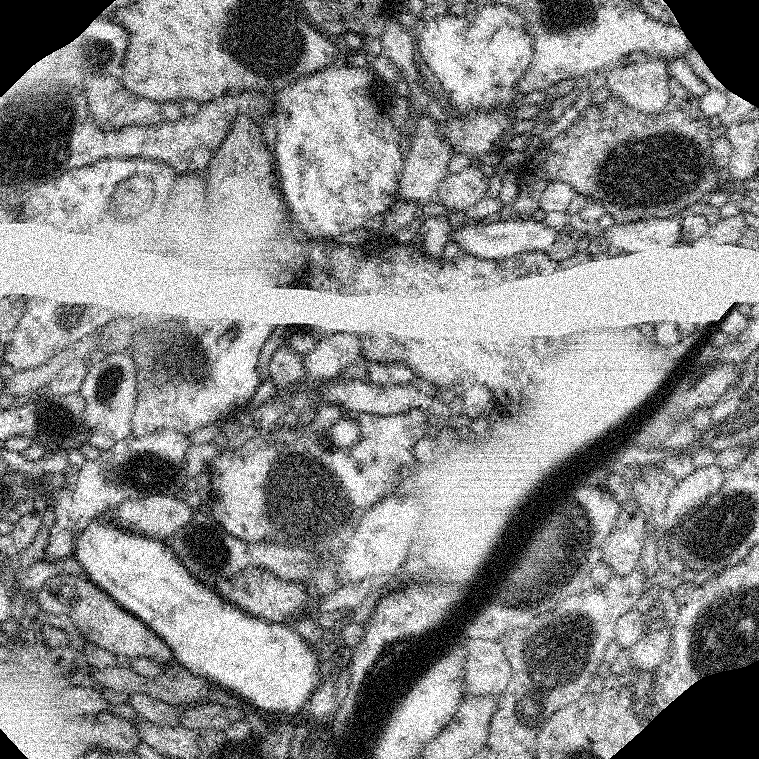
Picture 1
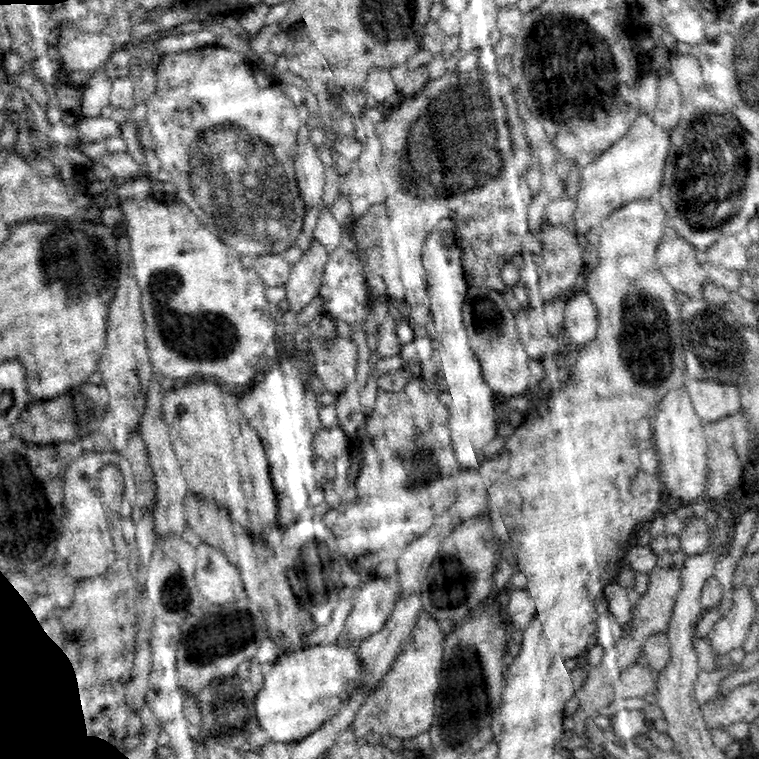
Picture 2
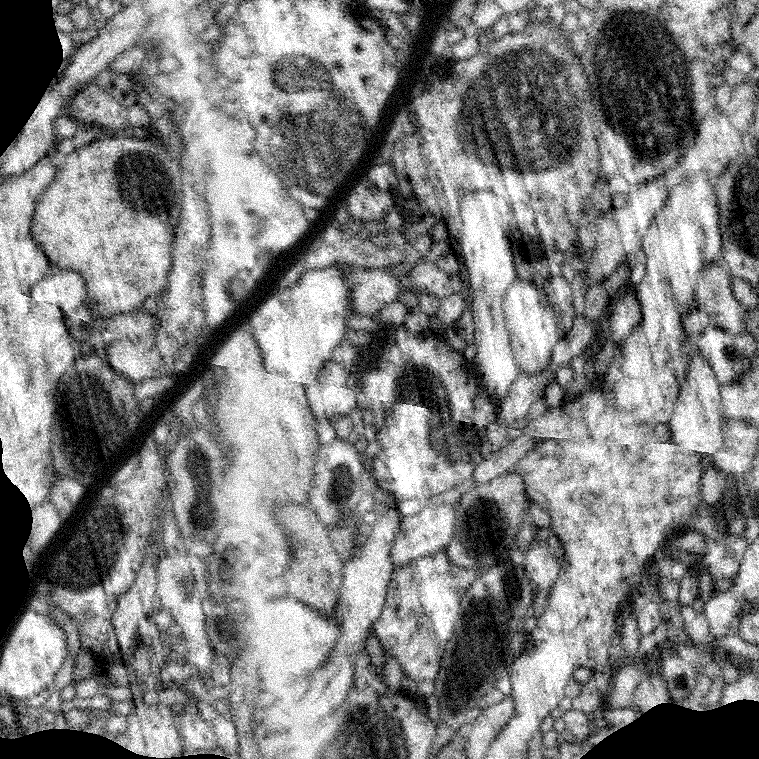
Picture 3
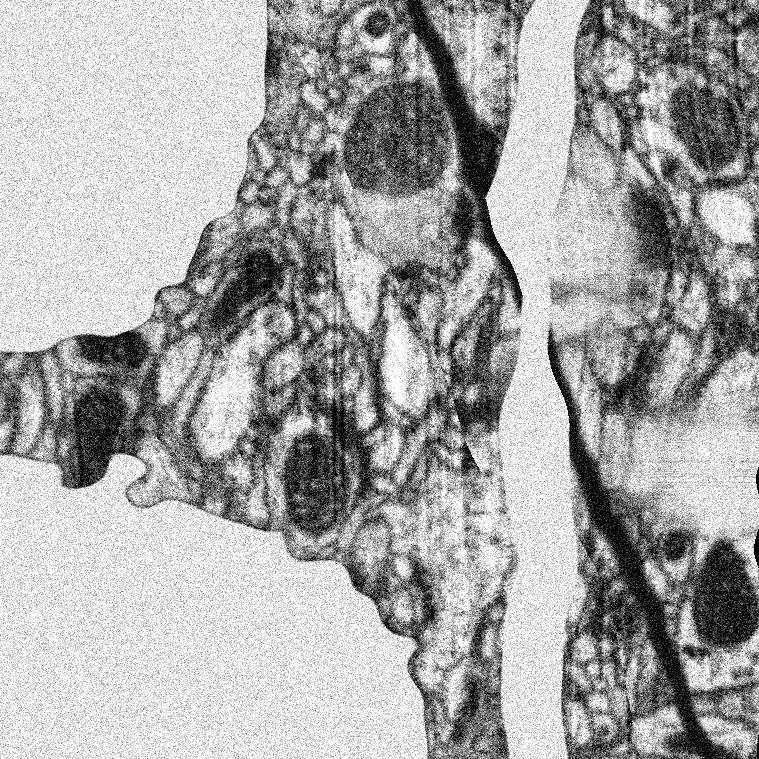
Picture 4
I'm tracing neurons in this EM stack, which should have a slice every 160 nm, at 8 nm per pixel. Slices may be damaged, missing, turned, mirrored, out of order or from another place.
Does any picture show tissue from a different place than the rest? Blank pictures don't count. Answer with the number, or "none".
none

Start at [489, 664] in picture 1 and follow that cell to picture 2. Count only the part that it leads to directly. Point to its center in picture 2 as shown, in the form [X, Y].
[713, 401]

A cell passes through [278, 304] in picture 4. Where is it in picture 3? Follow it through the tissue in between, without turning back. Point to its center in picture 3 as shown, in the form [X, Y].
[295, 328]

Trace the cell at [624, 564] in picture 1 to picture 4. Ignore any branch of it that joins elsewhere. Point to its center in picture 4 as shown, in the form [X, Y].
[615, 359]

